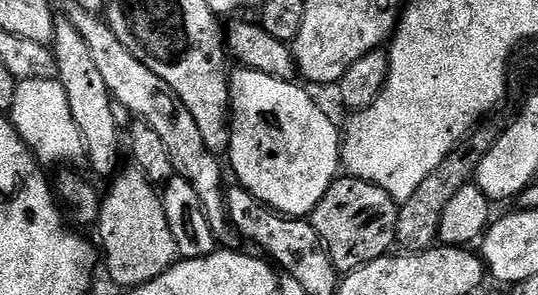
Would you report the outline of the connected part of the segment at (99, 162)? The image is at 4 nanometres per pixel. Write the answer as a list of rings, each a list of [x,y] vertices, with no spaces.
[[[55,18],[55,33],[51,46],[55,53],[55,61],[59,65],[56,80],[63,85],[63,89],[67,89],[67,101],[71,101],[71,115],[75,117],[75,123],[79,125],[85,138],[87,163],[93,166],[95,174],[112,176],[122,162],[120,159],[121,151],[123,155],[123,130],[114,120],[111,110],[114,98],[107,89],[107,81],[103,81],[103,76],[99,73],[99,68],[95,65],[95,57],[91,55],[91,48],[87,45],[87,41],[83,41],[83,33],[79,33],[79,29],[75,29],[75,25],[71,25],[69,18]]]

